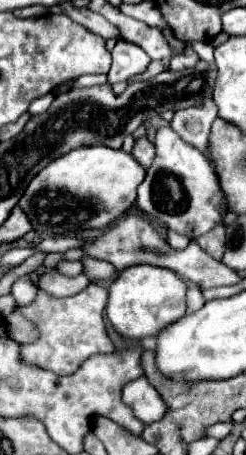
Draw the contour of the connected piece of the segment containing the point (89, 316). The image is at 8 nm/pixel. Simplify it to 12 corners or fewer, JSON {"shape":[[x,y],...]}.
{"shape":[[39,290],[17,306],[39,332],[25,364],[75,374],[115,352],[103,322],[107,290],[69,298]]}

